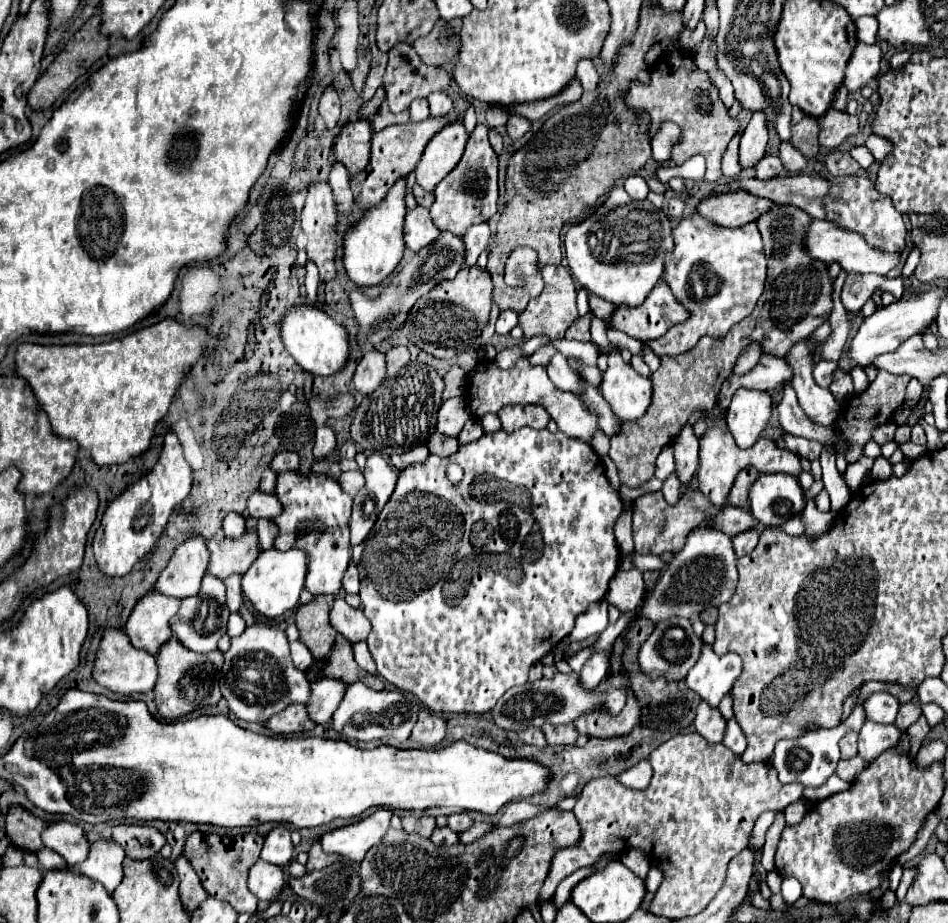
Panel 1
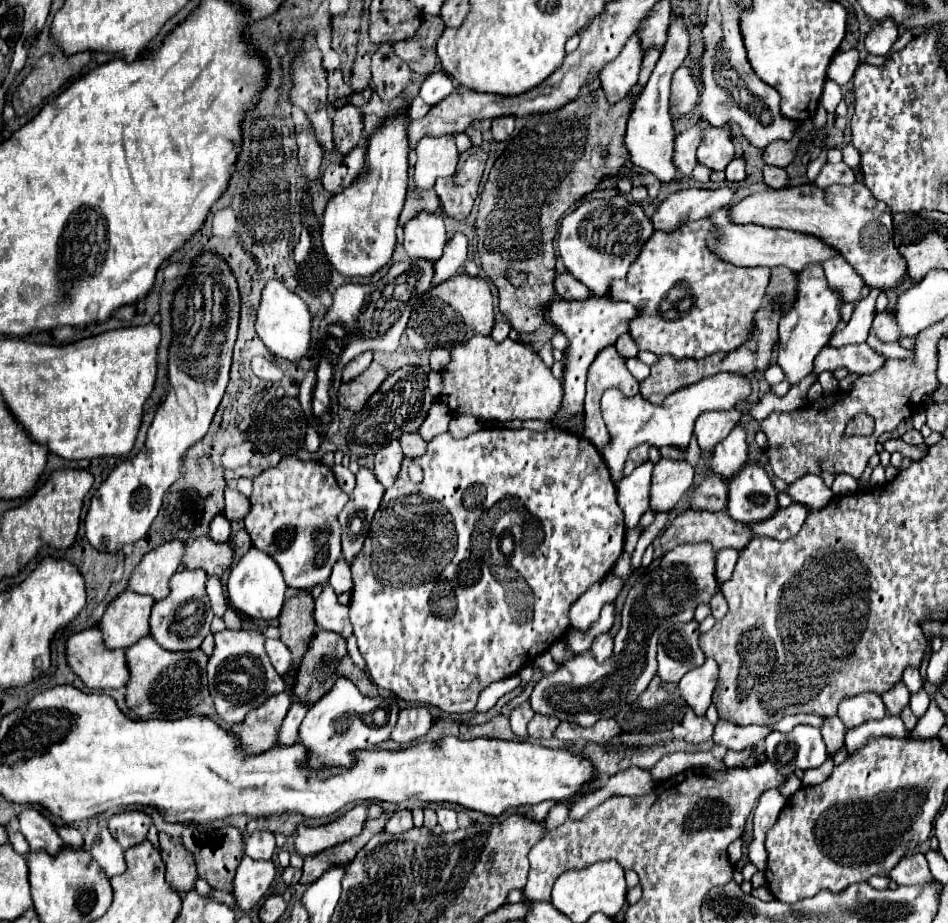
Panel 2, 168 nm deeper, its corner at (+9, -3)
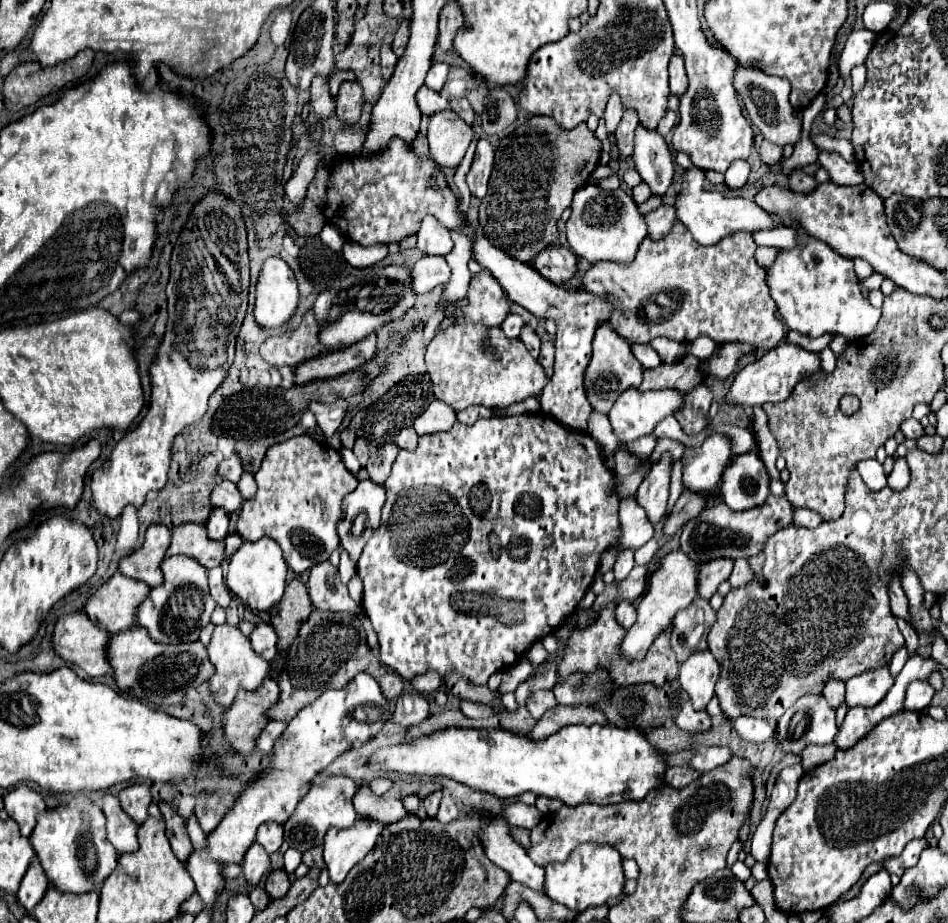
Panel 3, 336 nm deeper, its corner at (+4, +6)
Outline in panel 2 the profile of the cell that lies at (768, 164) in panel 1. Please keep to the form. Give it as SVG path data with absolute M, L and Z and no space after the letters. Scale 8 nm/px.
M764 166L764 182L770 188L786 188L790 184L786 170L778 166Z

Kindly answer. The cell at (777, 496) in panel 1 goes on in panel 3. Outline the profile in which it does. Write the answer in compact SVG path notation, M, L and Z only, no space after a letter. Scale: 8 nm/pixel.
M743 453L723 473L719 493L733 511L747 511L747 507L759 507L767 499L771 493L769 483L771 479L761 457L757 453Z

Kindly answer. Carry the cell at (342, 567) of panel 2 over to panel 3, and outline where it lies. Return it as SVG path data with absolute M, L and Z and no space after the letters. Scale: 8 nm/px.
M341 551L339 575L341 575L343 583L349 583L349 579L351 579L355 573L357 573L357 567L355 567L355 563L351 563L351 561L349 561L349 555L347 555L347 551Z

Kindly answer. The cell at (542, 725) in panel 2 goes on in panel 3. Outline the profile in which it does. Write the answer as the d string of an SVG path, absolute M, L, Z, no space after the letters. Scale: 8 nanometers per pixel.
M535 691L527 699L527 709L535 721L539 721L545 715L545 711L549 711L555 705L557 705L557 699L555 699L553 691Z

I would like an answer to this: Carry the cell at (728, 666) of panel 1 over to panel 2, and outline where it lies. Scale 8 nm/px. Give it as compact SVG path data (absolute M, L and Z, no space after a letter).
M708 658L700 668L690 670L678 682L682 698L688 702L688 706L698 716L704 716L706 708L712 704L712 692L716 686L716 678L718 678L718 664Z

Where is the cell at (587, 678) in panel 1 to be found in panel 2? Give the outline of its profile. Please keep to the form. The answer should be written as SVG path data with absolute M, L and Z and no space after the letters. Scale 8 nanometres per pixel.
M600 634L594 640L590 652L594 652L594 658L596 660L606 660L606 658L612 656L612 648L614 648L614 638L610 634Z

